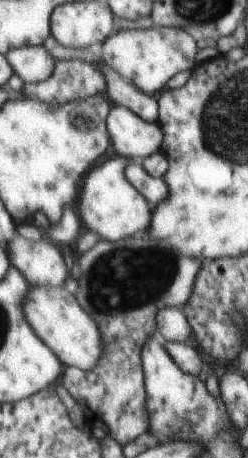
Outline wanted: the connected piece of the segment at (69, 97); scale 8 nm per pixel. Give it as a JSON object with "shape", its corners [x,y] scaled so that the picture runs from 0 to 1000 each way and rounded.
{"shape":[[[335,131],[222,133],[206,170],[149,183],[93,183],[93,205],[190,227],[258,227],[387,207],[423,207],[415,157]]]}

